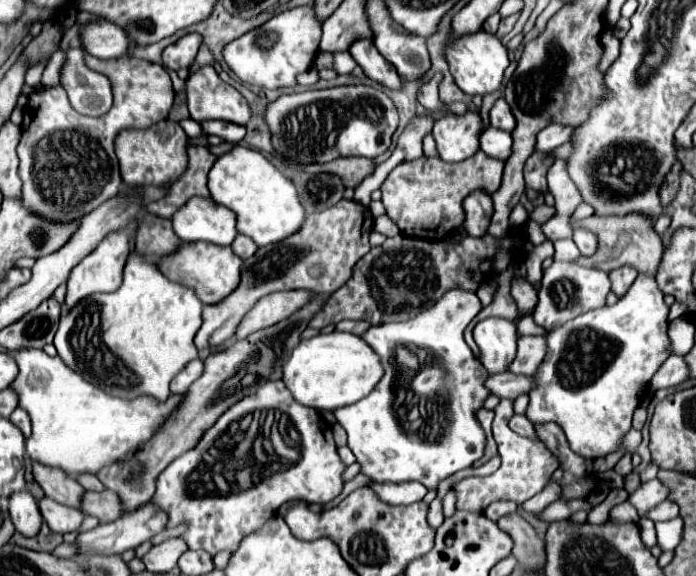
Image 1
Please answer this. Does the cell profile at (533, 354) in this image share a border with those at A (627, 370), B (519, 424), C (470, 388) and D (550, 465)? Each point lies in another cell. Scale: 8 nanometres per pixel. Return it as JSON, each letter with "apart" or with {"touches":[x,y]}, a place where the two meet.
{"A":{"touches":[544,356]},"B":"apart","C":"apart","D":"apart"}

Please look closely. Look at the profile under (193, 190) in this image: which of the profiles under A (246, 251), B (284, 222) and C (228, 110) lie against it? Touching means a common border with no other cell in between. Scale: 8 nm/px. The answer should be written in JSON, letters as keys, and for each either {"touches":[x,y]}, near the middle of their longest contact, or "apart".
{"A":"apart","B":{"touches":[207,176]},"C":"apart"}

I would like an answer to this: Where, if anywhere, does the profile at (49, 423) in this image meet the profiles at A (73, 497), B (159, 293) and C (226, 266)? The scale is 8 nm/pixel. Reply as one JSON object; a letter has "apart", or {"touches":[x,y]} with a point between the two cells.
{"A":{"touches":[53,466]},"B":{"touches":[104,389]},"C":"apart"}

